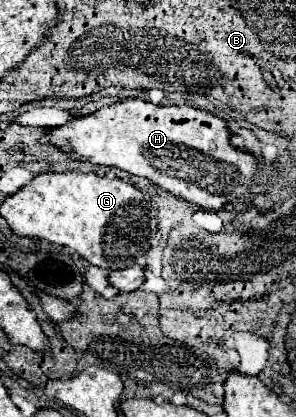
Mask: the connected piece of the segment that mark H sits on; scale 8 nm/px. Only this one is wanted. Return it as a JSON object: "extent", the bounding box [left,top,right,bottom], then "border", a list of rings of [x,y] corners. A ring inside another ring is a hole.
{"extent":[38,99,258,211],"border":[[[124,99],[50,129],[38,143],[56,145],[70,159],[110,165],[146,177],[184,201],[218,211],[234,197],[246,195],[246,183],[252,183],[258,175],[256,159],[234,149],[228,143],[230,135],[226,123],[208,111],[190,105],[160,107],[144,99]]]}

